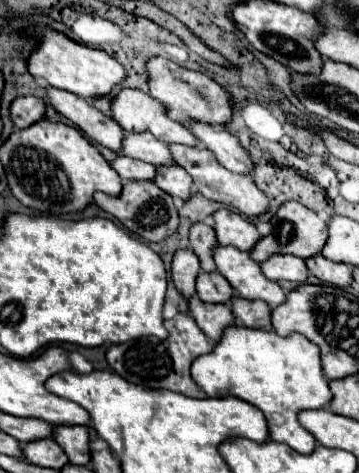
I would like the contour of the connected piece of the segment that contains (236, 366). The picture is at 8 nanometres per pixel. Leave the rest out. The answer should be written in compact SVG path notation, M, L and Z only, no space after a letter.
M244 326L226 328L214 352L194 360L192 378L210 398L234 396L262 410L274 442L286 444L298 454L314 452L316 438L302 428L298 412L328 406L332 392L328 388L328 378L322 372L320 348L302 334L282 338L276 332L252 330Z

